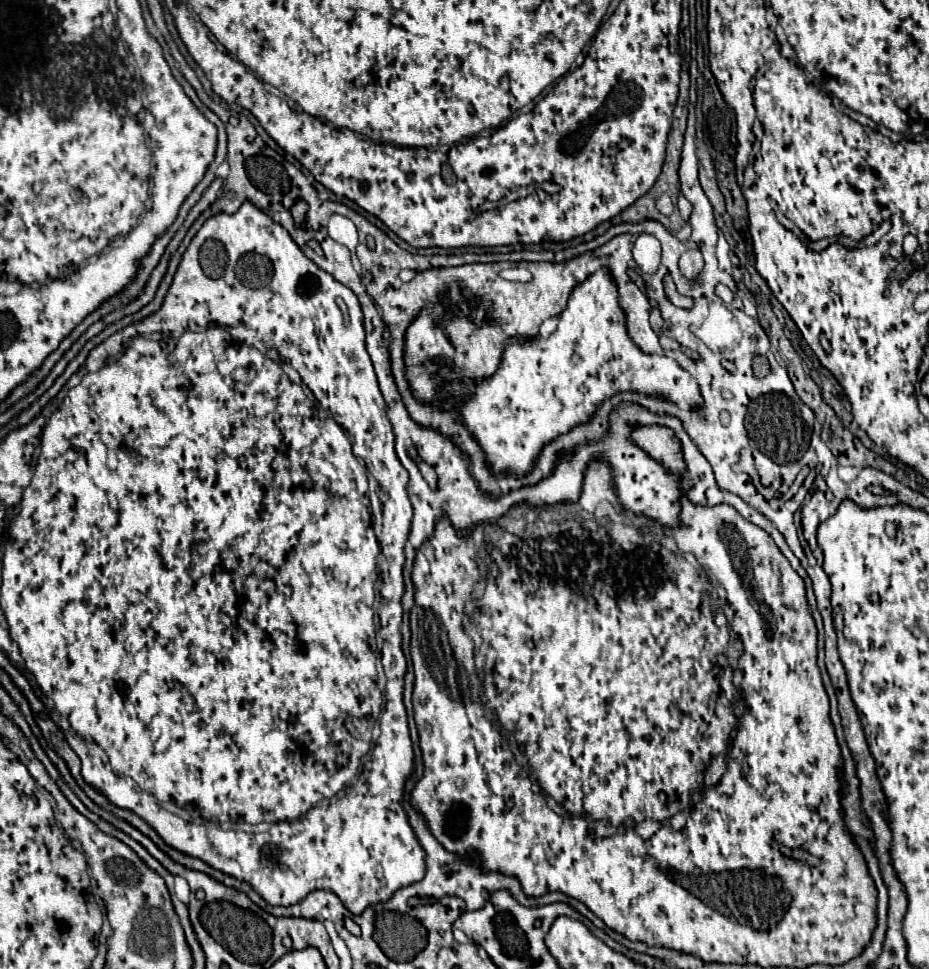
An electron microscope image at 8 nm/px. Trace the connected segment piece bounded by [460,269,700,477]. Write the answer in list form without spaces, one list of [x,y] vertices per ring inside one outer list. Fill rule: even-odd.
[[[606,269],[596,271],[584,283],[576,285],[568,299],[566,311],[558,317],[558,329],[548,339],[530,339],[504,349],[502,365],[492,379],[482,381],[474,387],[474,397],[460,409],[462,419],[476,441],[482,445],[488,463],[494,471],[510,471],[516,477],[526,475],[532,467],[544,443],[552,441],[556,435],[566,433],[576,423],[588,419],[598,401],[618,393],[618,391],[640,391],[640,393],[660,393],[682,407],[700,405],[700,391],[696,379],[684,371],[674,359],[644,355],[628,337],[624,313],[618,305],[616,285]]]

